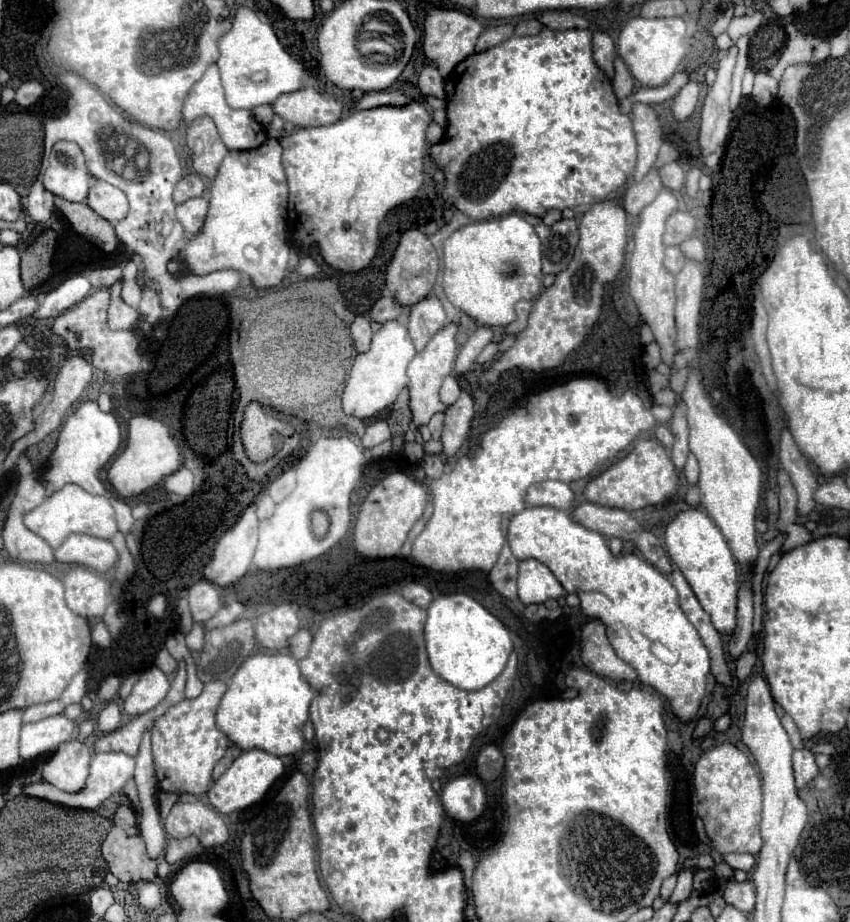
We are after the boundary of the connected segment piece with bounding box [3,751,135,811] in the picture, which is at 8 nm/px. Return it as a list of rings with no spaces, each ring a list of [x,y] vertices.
[[[113,751],[113,753],[97,753],[93,757],[93,761],[91,761],[91,773],[89,773],[87,785],[79,793],[65,793],[61,789],[55,789],[47,781],[41,781],[41,783],[31,783],[31,785],[26,786],[11,785],[3,797],[5,801],[9,801],[21,793],[27,793],[27,795],[33,795],[33,797],[51,801],[51,803],[61,803],[65,807],[77,807],[77,809],[91,809],[91,811],[95,811],[105,799],[109,799],[113,793],[117,793],[117,791],[123,789],[123,785],[133,777],[133,771],[135,771],[135,757],[133,755],[119,753],[119,751]]]

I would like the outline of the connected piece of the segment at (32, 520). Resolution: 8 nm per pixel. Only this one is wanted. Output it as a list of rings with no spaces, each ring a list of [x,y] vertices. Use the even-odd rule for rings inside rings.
[[[65,485],[61,491],[55,491],[49,495],[39,507],[35,507],[31,513],[25,515],[25,525],[43,537],[53,549],[63,545],[63,541],[71,533],[87,533],[93,537],[101,539],[111,539],[117,533],[117,521],[115,521],[115,511],[109,503],[107,497],[91,495],[79,485]]]

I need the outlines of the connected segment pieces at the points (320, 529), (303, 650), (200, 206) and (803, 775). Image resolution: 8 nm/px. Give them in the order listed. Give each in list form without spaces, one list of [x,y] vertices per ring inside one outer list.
[[[315,511],[313,513],[313,531],[317,537],[323,537],[329,529],[329,517],[323,511]]]
[[[301,627],[301,629],[299,629],[299,633],[295,633],[295,637],[291,637],[289,653],[291,653],[295,659],[303,659],[303,657],[309,653],[311,641],[313,641],[311,631],[309,631],[309,629],[305,629],[305,627]]]
[[[193,197],[193,199],[187,199],[185,203],[177,205],[177,209],[175,209],[177,219],[189,235],[195,235],[201,229],[205,215],[207,215],[207,205],[209,203],[205,197]]]
[[[809,747],[795,749],[795,753],[793,753],[793,771],[795,771],[797,789],[803,789],[817,775],[819,769],[815,765],[815,753]]]

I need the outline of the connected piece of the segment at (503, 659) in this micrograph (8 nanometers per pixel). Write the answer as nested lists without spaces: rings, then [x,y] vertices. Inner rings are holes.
[[[465,593],[441,595],[429,605],[425,643],[433,671],[447,683],[465,691],[483,689],[499,677],[513,651],[513,641],[505,625]]]

